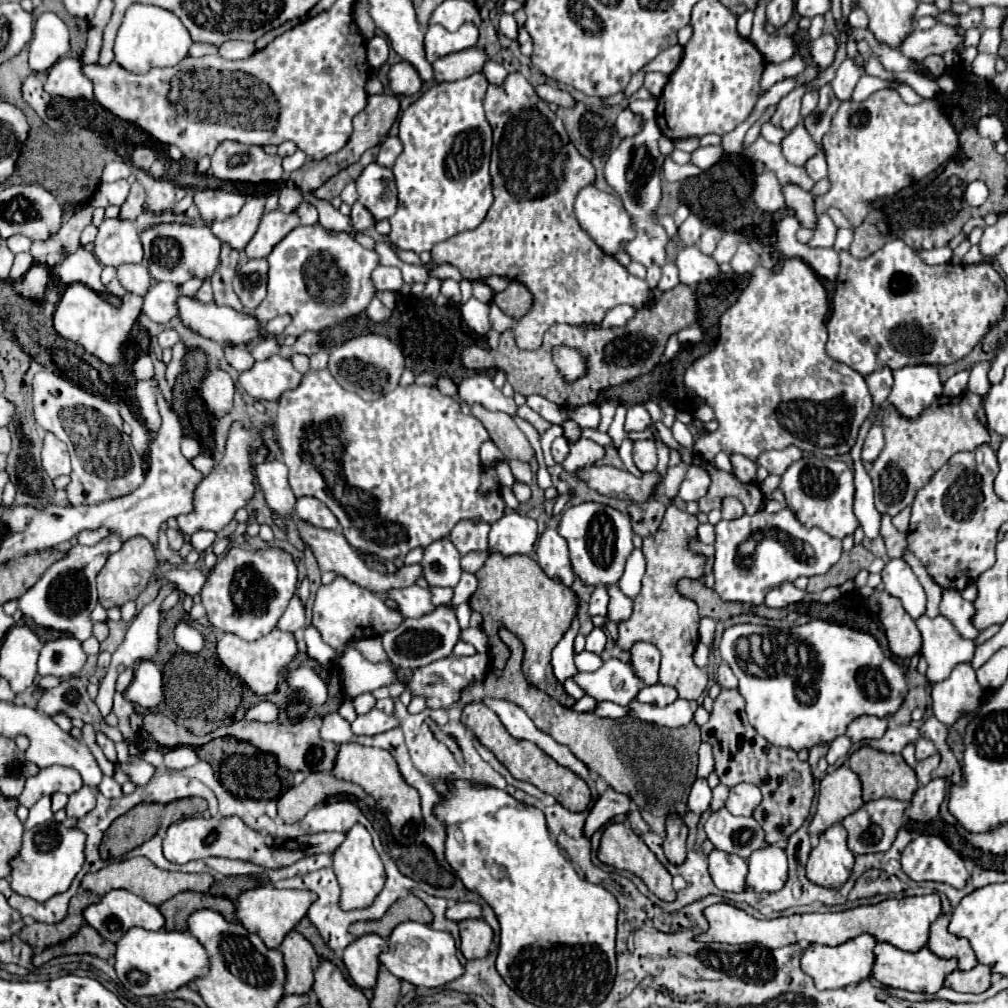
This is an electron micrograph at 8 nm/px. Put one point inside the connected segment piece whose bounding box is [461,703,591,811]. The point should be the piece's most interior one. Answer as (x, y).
(525, 761)

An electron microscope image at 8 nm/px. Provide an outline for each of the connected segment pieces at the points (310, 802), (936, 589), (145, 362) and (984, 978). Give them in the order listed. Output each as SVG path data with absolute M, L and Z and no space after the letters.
M311 773L301 785L291 787L279 801L279 817L285 823L297 823L303 819L317 803L321 803L325 797L331 795L353 795L361 801L365 801L369 807L375 807L375 799L369 797L359 785L351 781L337 781L331 773Z
M909 549L905 551L903 559L915 569L915 573L917 573L917 577L919 577L919 581L921 581L925 593L927 593L927 615L929 615L929 617L937 617L937 615L939 615L939 603L941 603L941 593L943 593L943 589L929 577L929 573L925 571L925 567L917 561L917 557L915 557Z
M141 353L137 357L137 361L133 363L133 375L137 379L145 379L145 381L153 379L153 375L155 375L153 373L153 361L151 361L151 357L147 353Z
M975 965L969 971L953 971L945 977L945 985L961 993L983 993L991 985L991 969L987 965Z

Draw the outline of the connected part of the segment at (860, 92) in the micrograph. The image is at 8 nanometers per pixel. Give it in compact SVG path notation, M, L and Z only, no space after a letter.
M863 75L863 77L859 79L859 83L857 83L855 91L853 91L853 99L855 99L855 101L865 101L871 93L879 91L881 87L887 87L887 83L885 83L885 81L881 81L879 77Z

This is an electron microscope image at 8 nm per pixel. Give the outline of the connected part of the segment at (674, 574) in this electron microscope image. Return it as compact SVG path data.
M671 503L665 511L663 523L657 533L643 539L643 553L647 559L647 573L643 577L641 593L633 599L633 613L629 619L619 621L619 639L615 645L629 651L637 641L649 641L661 651L659 683L673 685L681 699L699 699L707 687L707 671L693 663L693 651L699 643L699 613L697 605L677 593L677 581L682 578L699 579L705 569L705 555L693 553L689 543L697 537L697 517L679 511Z

